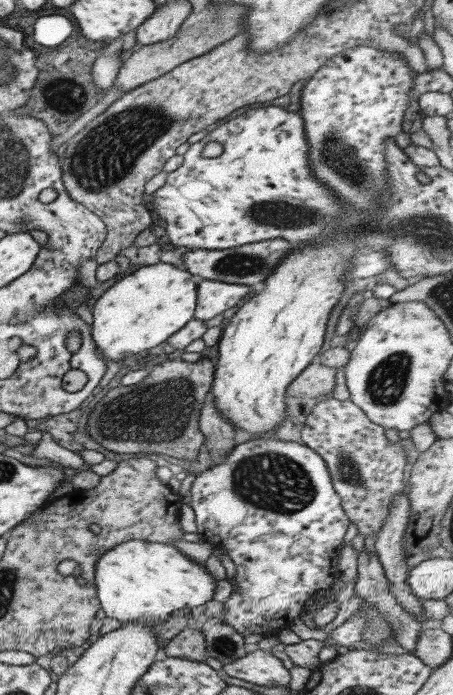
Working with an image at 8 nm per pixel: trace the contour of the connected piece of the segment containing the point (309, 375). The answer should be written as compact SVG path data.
M314 361L310 363L286 389L286 396L310 397L318 401L334 393L336 386L335 368Z

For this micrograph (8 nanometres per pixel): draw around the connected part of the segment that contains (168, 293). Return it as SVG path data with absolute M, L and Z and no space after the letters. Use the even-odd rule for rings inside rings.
M172 264L143 265L134 272L124 276L120 282L116 282L110 290L106 290L96 306L94 306L94 324L92 324L92 340L98 348L98 352L106 360L125 360L127 357L131 361L138 361L140 356L148 355L149 349L157 349L165 343L172 334L178 332L184 324L188 324L194 319L198 294L196 294L196 282L192 280L190 272L178 270Z

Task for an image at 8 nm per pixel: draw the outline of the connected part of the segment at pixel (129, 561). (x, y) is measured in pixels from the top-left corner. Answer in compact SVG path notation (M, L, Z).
M128 540L116 544L113 548L106 550L96 561L95 582L100 606L110 618L117 618L122 623L132 621L142 625L160 626L170 613L194 606L206 604L213 600L218 579L215 579L206 568L205 564L194 562L186 554L180 553L171 544L160 542L147 542L146 540Z

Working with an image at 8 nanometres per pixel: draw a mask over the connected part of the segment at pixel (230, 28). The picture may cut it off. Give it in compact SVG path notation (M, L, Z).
M240 6L216 8L216 10L208 10L204 14L202 12L190 13L190 16L180 25L178 32L166 42L136 47L126 57L125 63L116 76L116 88L119 86L122 90L120 95L126 94L146 82L156 80L159 76L171 72L184 62L202 56L208 50L214 50L218 44L224 44L230 38L234 38L242 30L242 14L244 14L244 8L240 8Z

